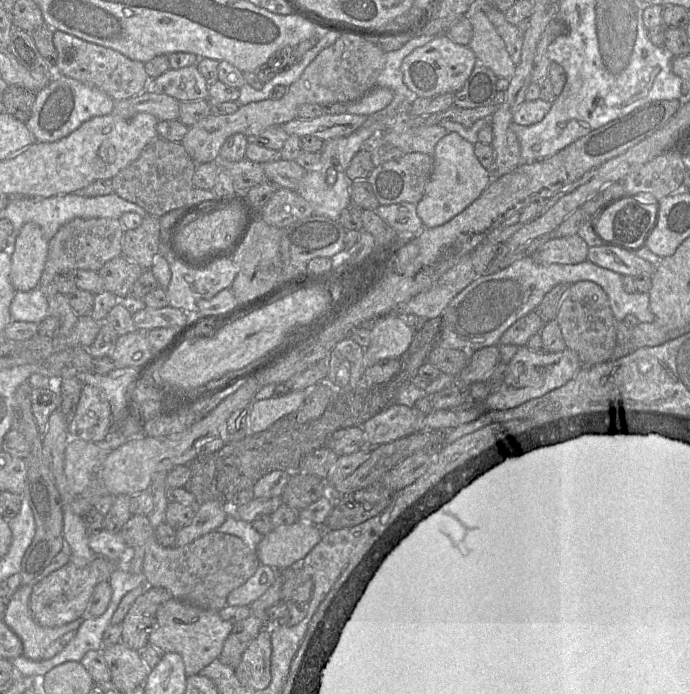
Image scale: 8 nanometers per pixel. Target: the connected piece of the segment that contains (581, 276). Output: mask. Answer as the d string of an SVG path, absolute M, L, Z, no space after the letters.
M528 255L500 271L478 276L457 294L441 314L437 345L460 349L465 353L473 353L487 346L499 346L502 334L518 319L535 311L545 294L554 286L562 283L571 285L579 281L591 281L604 290L616 321L622 321L626 315L632 314L642 323L654 322L648 293L626 293L622 285L623 275L588 260L578 264L543 265L536 262L533 255Z

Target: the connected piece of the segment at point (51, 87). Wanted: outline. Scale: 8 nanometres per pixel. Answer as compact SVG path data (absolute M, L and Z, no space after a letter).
M56 75L51 82L35 92L35 102L26 126L36 142L54 142L66 137L85 121L111 114L114 100L104 91L64 75Z

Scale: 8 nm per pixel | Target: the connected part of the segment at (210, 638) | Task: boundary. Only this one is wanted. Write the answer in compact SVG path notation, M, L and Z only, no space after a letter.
M171 598L157 611L156 624L149 636L149 645L165 653L178 653L183 659L187 676L200 674L204 667L219 659L225 640L234 626L224 621L218 612Z

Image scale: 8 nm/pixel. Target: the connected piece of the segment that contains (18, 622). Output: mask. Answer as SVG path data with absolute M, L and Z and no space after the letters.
M33 582L20 586L6 600L6 611L3 621L20 638L23 644L23 656L33 661L43 659L46 648L58 638L69 632L76 632L81 623L88 617L82 616L62 626L45 627L39 625L30 610L30 596Z

